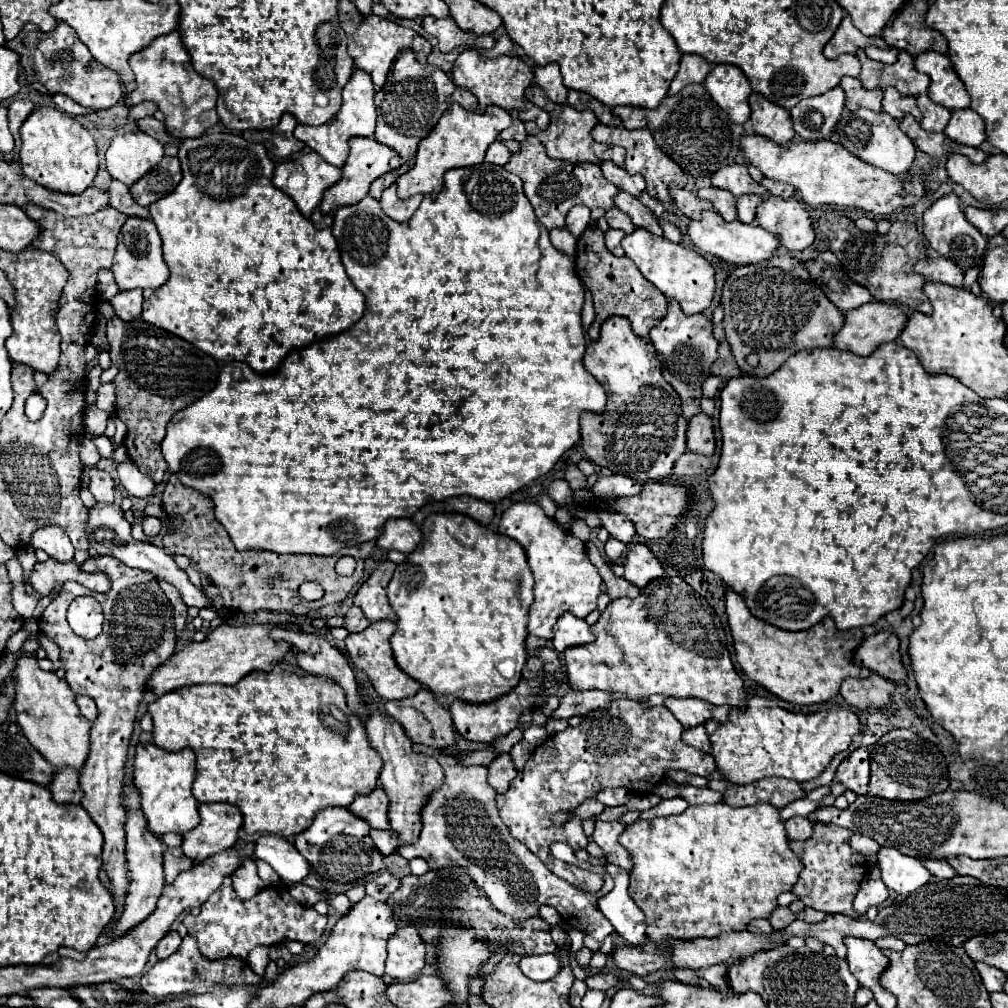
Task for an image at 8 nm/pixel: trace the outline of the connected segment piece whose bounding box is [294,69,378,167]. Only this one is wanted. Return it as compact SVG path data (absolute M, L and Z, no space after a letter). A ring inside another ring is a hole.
M356 69L350 77L350 81L346 83L346 87L342 89L342 107L338 111L338 115L330 121L324 123L320 127L310 127L310 125L298 125L294 129L294 137L304 141L312 151L316 151L318 155L322 155L328 163L342 167L350 147L348 147L348 139L350 137L374 137L374 125L376 125L376 107L374 107L374 83L372 77L368 77L368 73L364 73L362 69Z

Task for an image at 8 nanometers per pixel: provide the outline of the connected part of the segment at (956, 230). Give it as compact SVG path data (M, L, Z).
M944 195L942 199L938 199L932 207L928 207L924 211L924 229L922 229L922 233L928 239L930 247L938 255L950 259L962 271L968 271L972 267L980 267L982 261L984 261L986 237L966 221L966 217L962 213L962 203L956 195Z

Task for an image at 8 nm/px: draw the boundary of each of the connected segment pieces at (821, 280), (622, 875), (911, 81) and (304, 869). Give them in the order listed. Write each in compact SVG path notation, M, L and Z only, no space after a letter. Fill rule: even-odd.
M822 251L816 259L804 261L804 265L812 281L842 313L872 301L872 295L844 273L832 251Z
M612 865L614 889L598 899L598 907L602 915L612 923L612 927L628 941L630 945L638 945L646 941L646 925L644 913L628 895L628 871Z
M862 49L856 51L856 57L862 63L860 81L866 89L896 87L900 95L916 97L920 93L926 93L926 89L930 85L928 75L918 73L914 69L914 59L904 51L898 53L898 61L892 65L870 59Z
M262 835L256 841L254 855L256 859L266 861L280 875L282 883L288 885L302 883L310 873L310 865L298 853L298 849L290 845L286 839L280 839L276 835Z

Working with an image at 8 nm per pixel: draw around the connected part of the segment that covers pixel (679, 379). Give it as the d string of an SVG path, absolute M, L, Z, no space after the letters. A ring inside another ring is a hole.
M668 301L668 313L650 331L650 341L660 357L666 381L682 399L682 417L690 421L696 413L700 413L700 385L710 375L710 365L718 359L718 341L712 335L712 323L704 315L684 315L676 301Z

